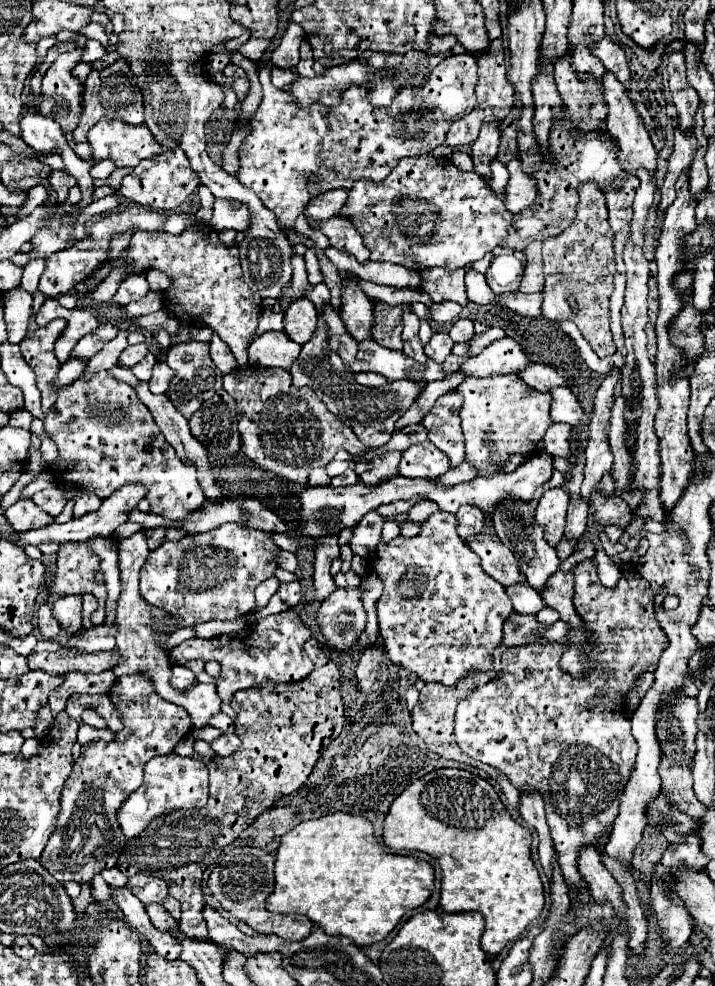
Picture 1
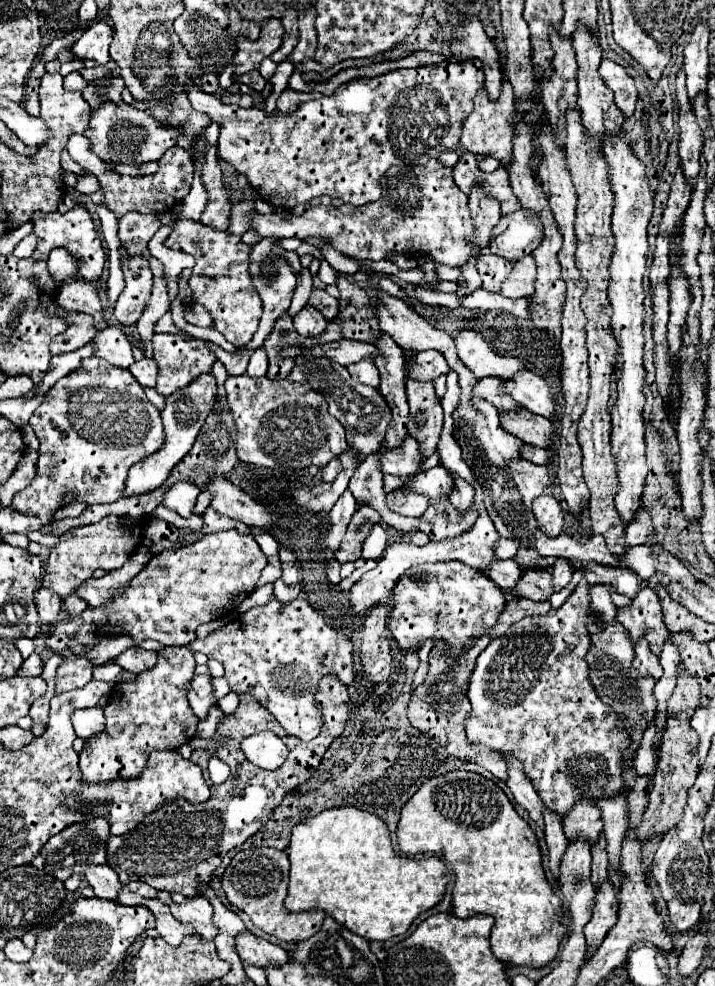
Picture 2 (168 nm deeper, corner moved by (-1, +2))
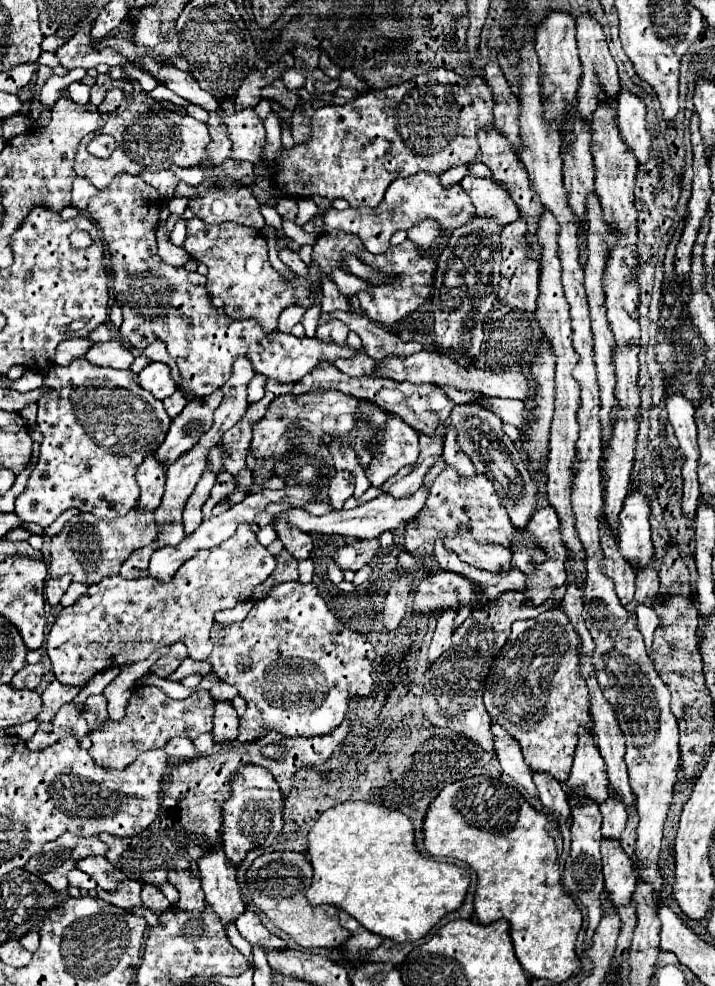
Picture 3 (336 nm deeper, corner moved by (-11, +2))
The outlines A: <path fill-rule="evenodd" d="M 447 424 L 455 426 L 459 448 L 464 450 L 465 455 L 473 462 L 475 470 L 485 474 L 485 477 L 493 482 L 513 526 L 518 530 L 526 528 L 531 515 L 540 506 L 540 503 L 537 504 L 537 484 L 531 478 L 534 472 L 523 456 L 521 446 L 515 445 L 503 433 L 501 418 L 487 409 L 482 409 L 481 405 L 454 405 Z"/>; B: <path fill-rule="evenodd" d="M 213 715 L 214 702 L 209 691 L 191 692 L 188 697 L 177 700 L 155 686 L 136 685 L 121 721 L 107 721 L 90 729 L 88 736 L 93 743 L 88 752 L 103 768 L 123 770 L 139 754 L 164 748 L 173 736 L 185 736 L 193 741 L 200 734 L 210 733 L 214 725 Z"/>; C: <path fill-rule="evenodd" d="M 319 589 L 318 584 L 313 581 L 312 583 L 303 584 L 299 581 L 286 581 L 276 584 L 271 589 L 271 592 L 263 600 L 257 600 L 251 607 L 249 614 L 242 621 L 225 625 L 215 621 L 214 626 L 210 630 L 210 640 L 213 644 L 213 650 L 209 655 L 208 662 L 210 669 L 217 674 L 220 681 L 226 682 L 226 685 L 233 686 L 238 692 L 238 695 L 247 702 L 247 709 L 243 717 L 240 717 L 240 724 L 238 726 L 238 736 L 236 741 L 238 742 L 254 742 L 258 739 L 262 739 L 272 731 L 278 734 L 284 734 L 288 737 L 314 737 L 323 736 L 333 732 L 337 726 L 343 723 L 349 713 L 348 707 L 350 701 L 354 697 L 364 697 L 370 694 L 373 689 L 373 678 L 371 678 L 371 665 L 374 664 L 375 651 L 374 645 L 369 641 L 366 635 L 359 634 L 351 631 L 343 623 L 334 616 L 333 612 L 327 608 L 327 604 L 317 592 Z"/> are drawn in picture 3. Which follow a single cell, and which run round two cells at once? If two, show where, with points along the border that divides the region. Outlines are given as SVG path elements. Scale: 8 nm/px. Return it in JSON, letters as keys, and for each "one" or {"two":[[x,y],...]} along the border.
{"A":"one","B":"one","C":"one"}

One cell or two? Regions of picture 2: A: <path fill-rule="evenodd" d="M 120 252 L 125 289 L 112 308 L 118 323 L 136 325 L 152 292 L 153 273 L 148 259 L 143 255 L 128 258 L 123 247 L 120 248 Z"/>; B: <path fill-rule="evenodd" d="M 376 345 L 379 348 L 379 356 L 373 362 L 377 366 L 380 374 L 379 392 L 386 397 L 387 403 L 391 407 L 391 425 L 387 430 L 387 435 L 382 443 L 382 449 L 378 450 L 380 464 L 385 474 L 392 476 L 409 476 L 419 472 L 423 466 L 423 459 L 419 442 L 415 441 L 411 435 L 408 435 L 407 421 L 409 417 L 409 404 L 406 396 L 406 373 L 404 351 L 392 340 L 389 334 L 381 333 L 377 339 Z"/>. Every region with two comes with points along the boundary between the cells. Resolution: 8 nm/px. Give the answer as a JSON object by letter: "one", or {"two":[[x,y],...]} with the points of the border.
{"A":"one","B":{"two":[[408,435],[397,448],[382,449]]}}

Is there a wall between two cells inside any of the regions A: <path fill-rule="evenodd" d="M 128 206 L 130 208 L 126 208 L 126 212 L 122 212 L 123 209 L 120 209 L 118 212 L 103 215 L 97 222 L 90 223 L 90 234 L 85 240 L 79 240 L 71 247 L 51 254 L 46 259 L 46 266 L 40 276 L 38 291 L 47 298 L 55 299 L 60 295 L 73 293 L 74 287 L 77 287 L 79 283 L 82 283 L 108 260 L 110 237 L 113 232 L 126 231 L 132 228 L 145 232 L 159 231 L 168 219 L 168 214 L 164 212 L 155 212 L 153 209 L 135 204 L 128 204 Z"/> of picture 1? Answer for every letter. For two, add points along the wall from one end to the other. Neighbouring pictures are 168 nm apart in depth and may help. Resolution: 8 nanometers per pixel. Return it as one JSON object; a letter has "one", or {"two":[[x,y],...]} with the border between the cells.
{"A":"one"}

